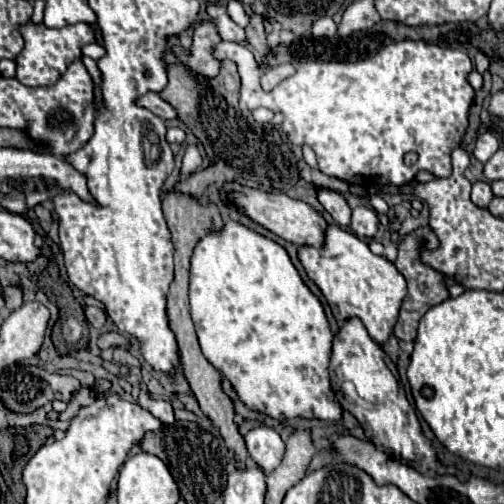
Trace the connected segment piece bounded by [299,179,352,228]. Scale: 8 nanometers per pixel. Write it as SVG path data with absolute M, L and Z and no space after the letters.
M300 180L299 183L308 188L314 188L316 190L316 196L318 196L318 202L326 208L326 212L334 218L336 224L340 224L342 228L346 228L350 224L350 206L346 202L346 198L336 192L336 190L330 190L330 188L324 188L324 186L318 186L318 184L308 184L304 180Z

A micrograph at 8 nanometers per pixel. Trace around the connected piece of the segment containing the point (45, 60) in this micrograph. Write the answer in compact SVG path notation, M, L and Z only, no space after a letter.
M32 22L20 26L20 34L24 36L24 50L16 58L16 78L26 86L50 86L54 84L66 70L66 66L80 58L80 48L88 42L94 42L94 30L90 24L74 24L64 28L46 28L44 24L34 26Z

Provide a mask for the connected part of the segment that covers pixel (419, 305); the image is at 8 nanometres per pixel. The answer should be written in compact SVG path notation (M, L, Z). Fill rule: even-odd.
M428 224L412 230L410 234L404 234L402 236L402 244L398 244L398 258L396 258L394 266L400 270L400 274L408 282L408 294L406 294L402 306L400 306L400 314L398 314L398 320L394 324L394 336L398 340L412 342L416 338L416 326L418 326L420 318L432 306L436 306L436 304L440 304L440 302L450 298L448 288L446 288L446 276L442 276L442 272L430 268L428 264L422 264L422 260L420 260L422 250L436 250L436 248L438 248L438 238L436 238L436 234L432 232L432 228Z

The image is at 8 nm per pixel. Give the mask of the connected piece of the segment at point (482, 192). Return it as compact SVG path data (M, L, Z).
M474 182L472 184L472 202L476 206L486 208L492 198L494 198L494 194L492 194L492 188L488 182Z

